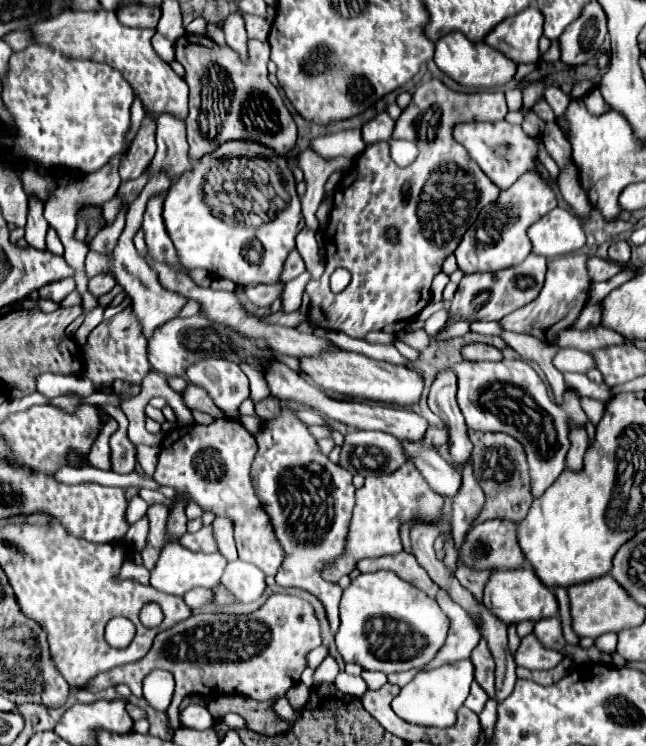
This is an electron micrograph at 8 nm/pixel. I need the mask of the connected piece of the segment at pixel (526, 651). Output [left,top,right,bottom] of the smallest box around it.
[516,634,564,668]

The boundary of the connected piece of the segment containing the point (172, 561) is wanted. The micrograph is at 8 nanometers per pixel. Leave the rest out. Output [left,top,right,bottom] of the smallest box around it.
[150,540,226,596]

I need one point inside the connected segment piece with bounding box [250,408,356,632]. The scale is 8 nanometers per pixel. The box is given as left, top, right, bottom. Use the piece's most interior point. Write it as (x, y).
(309, 500)

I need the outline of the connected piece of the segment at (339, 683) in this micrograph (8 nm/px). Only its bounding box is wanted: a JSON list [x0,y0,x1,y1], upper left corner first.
[334,672,368,698]

